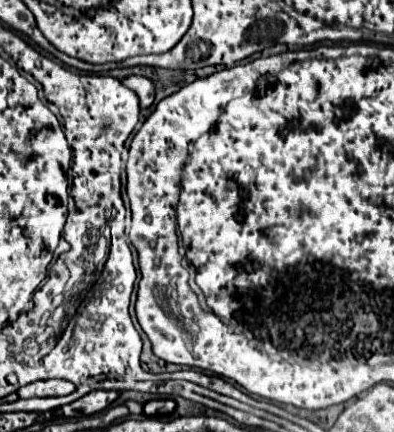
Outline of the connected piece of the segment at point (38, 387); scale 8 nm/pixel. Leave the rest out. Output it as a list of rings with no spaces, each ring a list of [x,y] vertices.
[[[48,379],[48,381],[34,381],[30,385],[24,385],[18,389],[18,395],[22,399],[30,397],[54,397],[54,395],[68,395],[74,391],[74,385],[66,379]]]

